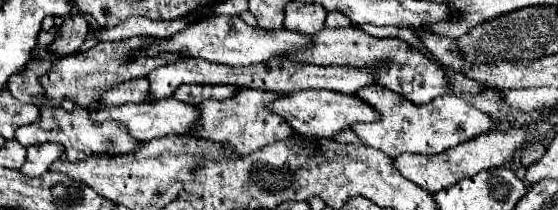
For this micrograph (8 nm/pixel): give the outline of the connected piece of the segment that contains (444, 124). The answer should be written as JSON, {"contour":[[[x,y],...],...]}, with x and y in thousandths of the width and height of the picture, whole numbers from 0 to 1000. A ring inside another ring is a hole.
{"contour":[[[681,400],[645,419],[638,457],[649,467],[659,505],[667,505],[681,543],[681,571],[667,590],[638,581],[627,600],[627,619],[645,657],[649,686],[685,714],[699,752],[717,743],[724,724],[760,733],[760,743],[785,733],[785,724],[796,724],[799,705],[821,695],[824,676],[846,667],[857,638],[867,638],[885,600],[885,581],[871,543],[839,505],[832,476],[817,457],[785,457],[771,495],[746,505],[724,476],[720,457],[713,457],[710,438],[685,419]]]}

